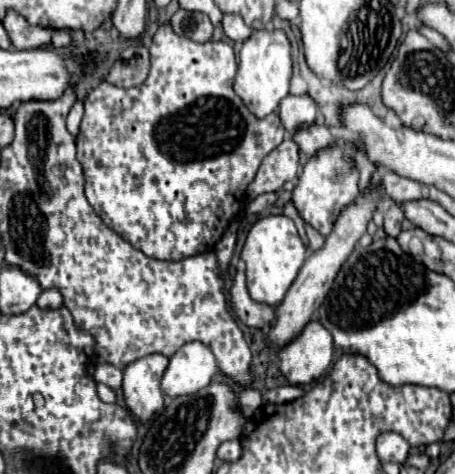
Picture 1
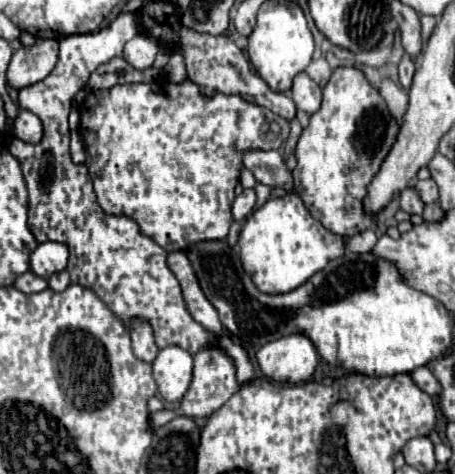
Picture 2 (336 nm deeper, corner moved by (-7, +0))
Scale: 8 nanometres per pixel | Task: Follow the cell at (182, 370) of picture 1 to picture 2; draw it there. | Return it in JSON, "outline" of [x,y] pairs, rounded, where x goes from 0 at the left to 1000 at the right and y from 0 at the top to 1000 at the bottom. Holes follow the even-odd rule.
{"outline":[[[363,732],[336,762],[336,800],[363,846],[398,846],[424,791],[424,753],[398,732]]]}

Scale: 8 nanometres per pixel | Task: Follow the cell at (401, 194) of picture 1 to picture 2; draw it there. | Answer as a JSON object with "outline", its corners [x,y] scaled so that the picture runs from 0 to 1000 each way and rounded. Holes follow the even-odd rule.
{"outline":[[[938,378],[938,382],[912,382],[912,399],[921,403],[925,420],[934,428],[960,428],[965,424],[965,399],[956,390],[952,378]]]}

